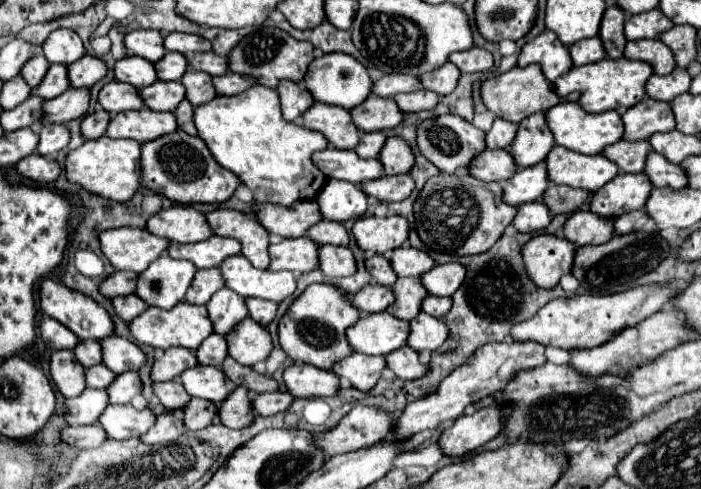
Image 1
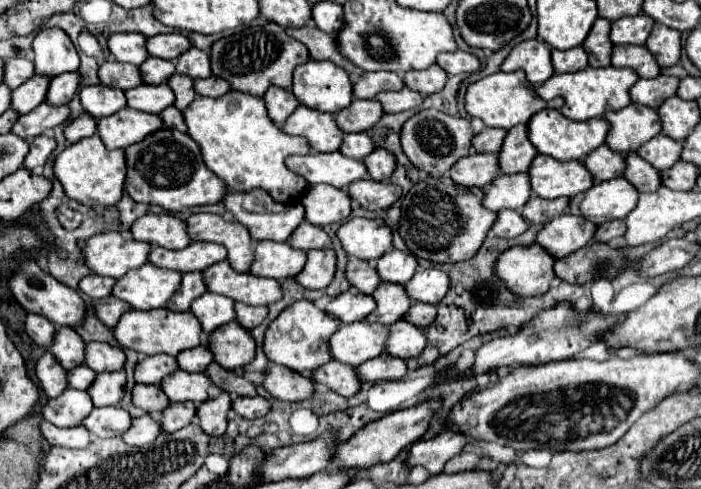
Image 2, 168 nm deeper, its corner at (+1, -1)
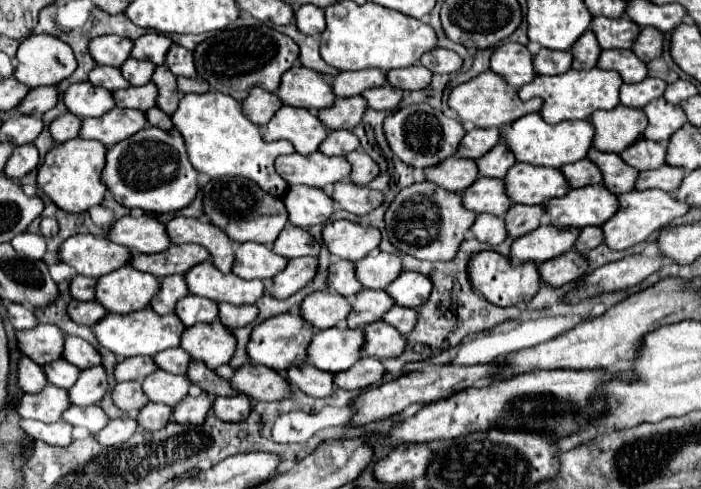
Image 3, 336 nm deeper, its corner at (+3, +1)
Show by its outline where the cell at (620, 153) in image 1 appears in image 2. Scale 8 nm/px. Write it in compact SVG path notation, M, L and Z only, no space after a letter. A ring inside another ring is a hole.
M600 145L594 153L582 159L582 165L590 171L594 181L608 181L614 177L622 177L624 171L624 155L610 151L606 145Z

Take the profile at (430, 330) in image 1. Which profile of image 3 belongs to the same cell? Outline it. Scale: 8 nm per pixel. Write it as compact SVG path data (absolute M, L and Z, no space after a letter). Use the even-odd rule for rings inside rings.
M386 321L370 323L368 327L364 327L364 335L368 337L368 343L364 345L366 355L378 357L378 359L390 359L404 353L406 337Z

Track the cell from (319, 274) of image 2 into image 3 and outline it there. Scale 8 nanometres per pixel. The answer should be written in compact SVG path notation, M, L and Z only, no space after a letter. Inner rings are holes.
M296 257L288 261L288 267L276 275L276 283L270 289L270 295L276 295L278 299L286 299L306 287L318 271L318 259L316 257Z

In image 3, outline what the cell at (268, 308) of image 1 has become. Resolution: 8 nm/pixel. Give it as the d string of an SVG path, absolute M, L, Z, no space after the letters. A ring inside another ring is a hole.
M220 303L220 321L228 327L228 329L236 329L236 327L244 327L250 325L256 317L258 317L258 307L256 305L230 305L230 303Z

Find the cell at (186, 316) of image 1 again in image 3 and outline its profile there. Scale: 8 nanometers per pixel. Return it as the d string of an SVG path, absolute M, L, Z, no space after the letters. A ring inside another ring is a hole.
M142 309L142 311L128 313L128 315L108 313L102 321L96 323L94 333L96 333L98 343L102 347L110 349L116 357L134 357L134 355L150 355L150 357L154 357L156 353L160 353L164 349L178 347L184 329L186 329L184 323L174 313L158 315L152 309Z

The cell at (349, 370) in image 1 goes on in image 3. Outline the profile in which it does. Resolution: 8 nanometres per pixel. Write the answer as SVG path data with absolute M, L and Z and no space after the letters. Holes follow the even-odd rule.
M298 363L296 367L290 367L286 377L294 387L302 389L310 397L328 397L336 389L334 375L330 371L320 371L310 363Z

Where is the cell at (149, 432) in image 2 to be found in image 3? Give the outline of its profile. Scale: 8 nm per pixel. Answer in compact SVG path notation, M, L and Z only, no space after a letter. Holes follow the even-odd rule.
M124 415L124 417L118 417L118 419L112 419L108 423L108 427L104 427L104 431L100 431L96 435L96 439L102 443L102 445L120 445L120 443L126 443L136 431L138 431L138 421L136 417L130 417L130 415Z

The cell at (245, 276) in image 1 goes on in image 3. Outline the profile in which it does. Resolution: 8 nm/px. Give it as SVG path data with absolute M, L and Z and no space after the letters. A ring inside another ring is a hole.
M210 261L192 267L186 275L188 291L214 301L226 301L232 305L256 303L264 295L264 283L260 279L240 279L232 273L218 271Z

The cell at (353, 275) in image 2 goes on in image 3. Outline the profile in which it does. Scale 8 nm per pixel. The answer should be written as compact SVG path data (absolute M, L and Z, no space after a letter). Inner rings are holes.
M336 261L334 265L330 265L330 275L328 275L328 289L344 295L344 297L354 297L362 291L360 281L356 279L356 271L354 271L354 263L348 261Z

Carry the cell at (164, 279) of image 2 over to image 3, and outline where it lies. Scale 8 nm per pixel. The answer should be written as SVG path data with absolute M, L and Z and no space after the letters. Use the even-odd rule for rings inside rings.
M128 265L98 279L96 301L110 313L130 313L136 309L146 309L158 291L160 279L156 275Z

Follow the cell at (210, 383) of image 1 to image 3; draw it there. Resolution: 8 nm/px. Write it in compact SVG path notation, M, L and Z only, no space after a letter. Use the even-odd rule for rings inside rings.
M154 371L142 381L142 389L154 403L164 403L170 407L176 407L190 389L190 379L186 375L174 375L168 371Z

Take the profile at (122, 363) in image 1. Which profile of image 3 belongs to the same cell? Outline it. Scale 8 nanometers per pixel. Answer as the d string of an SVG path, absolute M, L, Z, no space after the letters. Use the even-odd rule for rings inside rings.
M70 335L66 337L66 343L64 343L64 359L80 369L102 365L100 353L88 341L80 337L70 337Z

